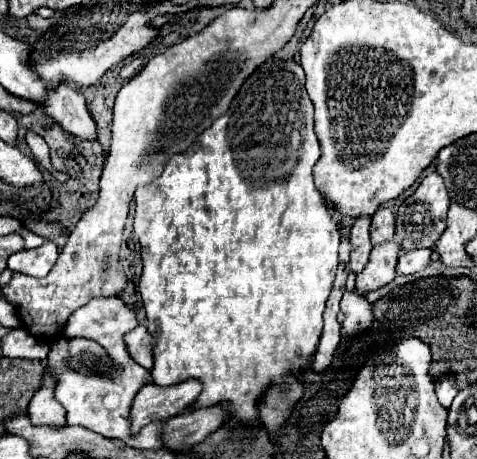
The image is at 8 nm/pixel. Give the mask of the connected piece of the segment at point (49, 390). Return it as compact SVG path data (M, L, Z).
M47 370L41 378L41 388L29 402L29 418L33 424L53 424L53 426L65 424L65 408L53 396L55 386L57 374Z

